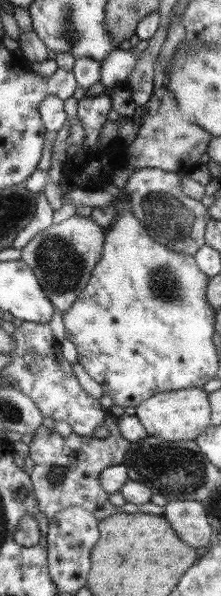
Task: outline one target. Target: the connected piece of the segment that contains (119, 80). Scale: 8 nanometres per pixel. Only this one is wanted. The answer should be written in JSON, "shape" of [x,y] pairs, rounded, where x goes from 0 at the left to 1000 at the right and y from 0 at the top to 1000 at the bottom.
{"shape":[[[520,81],[493,94],[452,104],[448,138],[462,144],[511,146],[516,141],[557,143],[570,131],[602,121],[629,104],[633,92],[602,92],[584,84]]]}

